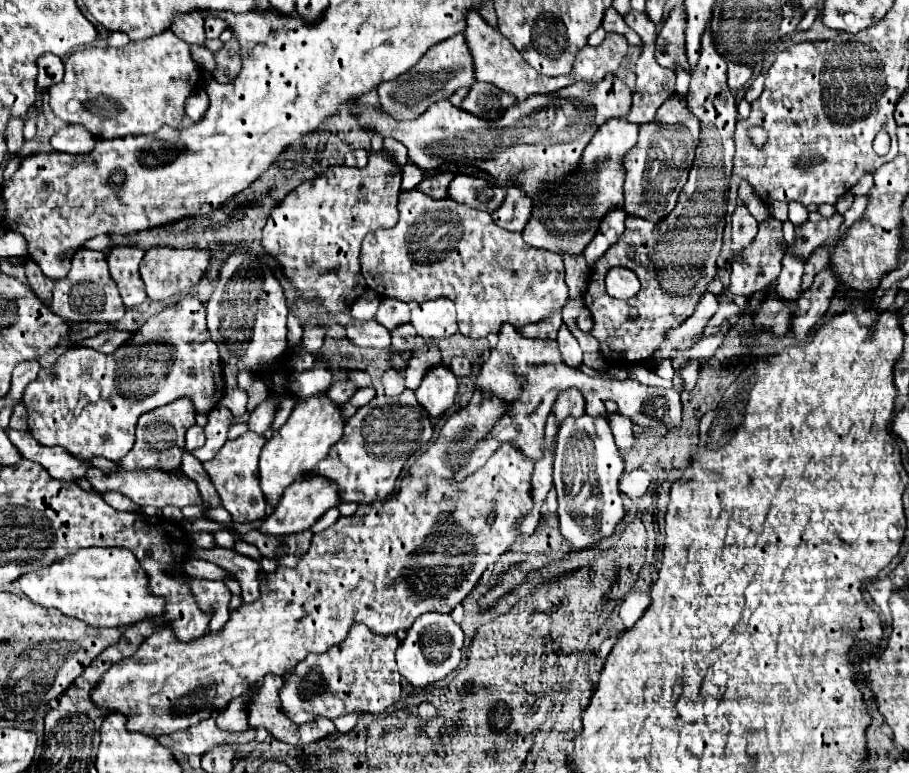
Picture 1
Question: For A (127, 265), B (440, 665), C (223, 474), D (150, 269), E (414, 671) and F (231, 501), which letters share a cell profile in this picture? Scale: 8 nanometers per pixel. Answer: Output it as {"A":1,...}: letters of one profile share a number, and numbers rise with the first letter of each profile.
{"A":1,"B":2,"C":3,"D":4,"E":2,"F":3}

